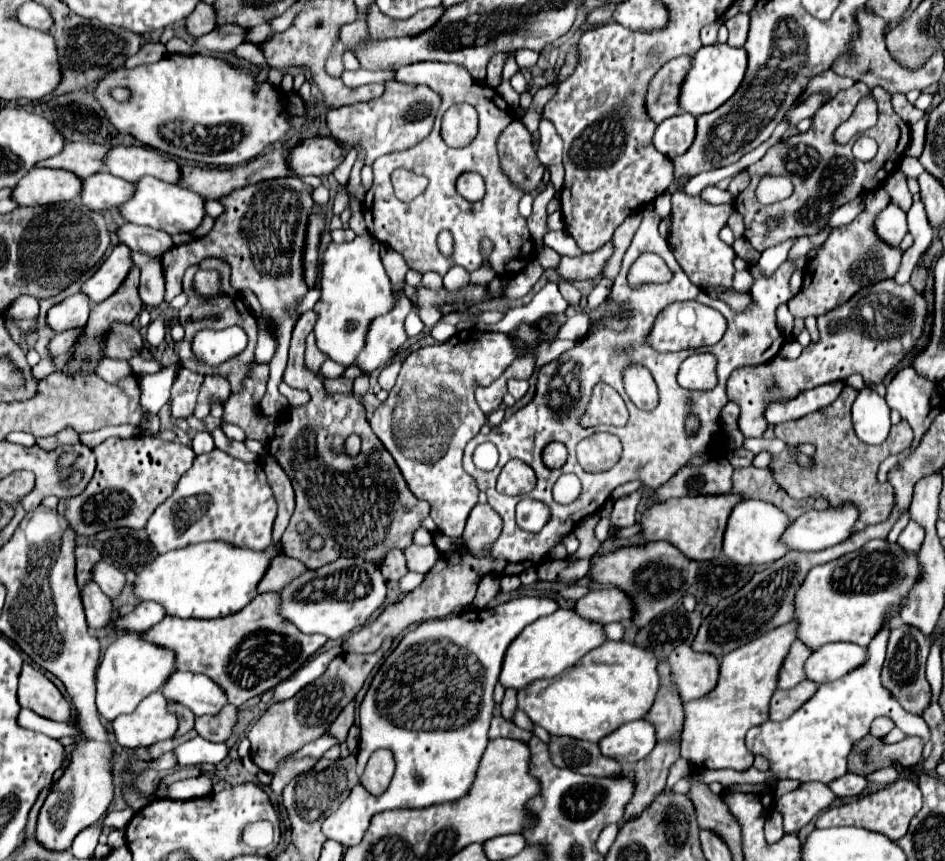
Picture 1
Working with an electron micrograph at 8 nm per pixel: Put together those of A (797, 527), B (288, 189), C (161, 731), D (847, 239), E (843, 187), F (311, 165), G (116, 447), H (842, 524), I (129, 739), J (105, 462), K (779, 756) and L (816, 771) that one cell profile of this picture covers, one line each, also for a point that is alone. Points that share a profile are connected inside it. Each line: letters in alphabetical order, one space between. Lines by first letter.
A H
B
C I
D
E
F
G J
K L

